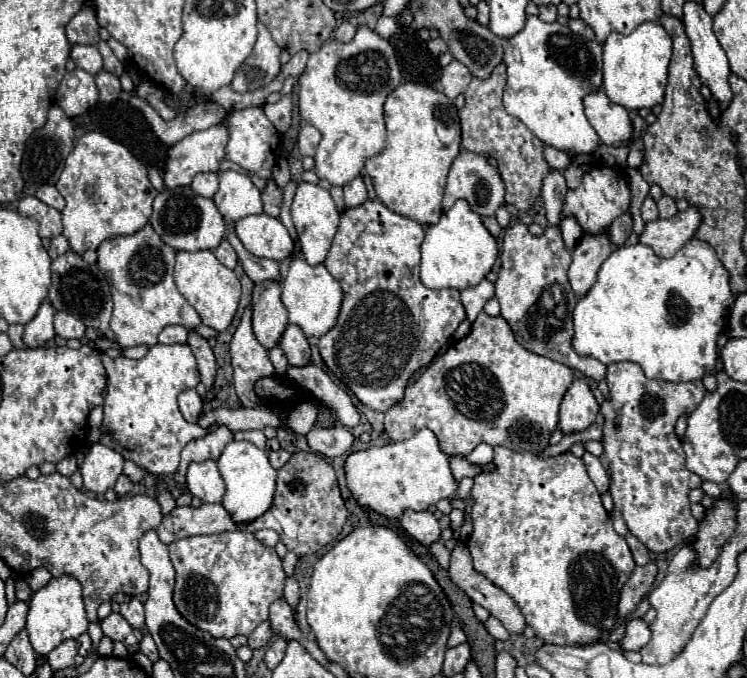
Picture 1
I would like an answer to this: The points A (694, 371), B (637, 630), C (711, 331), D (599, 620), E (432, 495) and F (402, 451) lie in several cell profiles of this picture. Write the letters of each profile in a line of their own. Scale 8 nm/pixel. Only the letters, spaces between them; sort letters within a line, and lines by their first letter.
A C
B
D
E F

